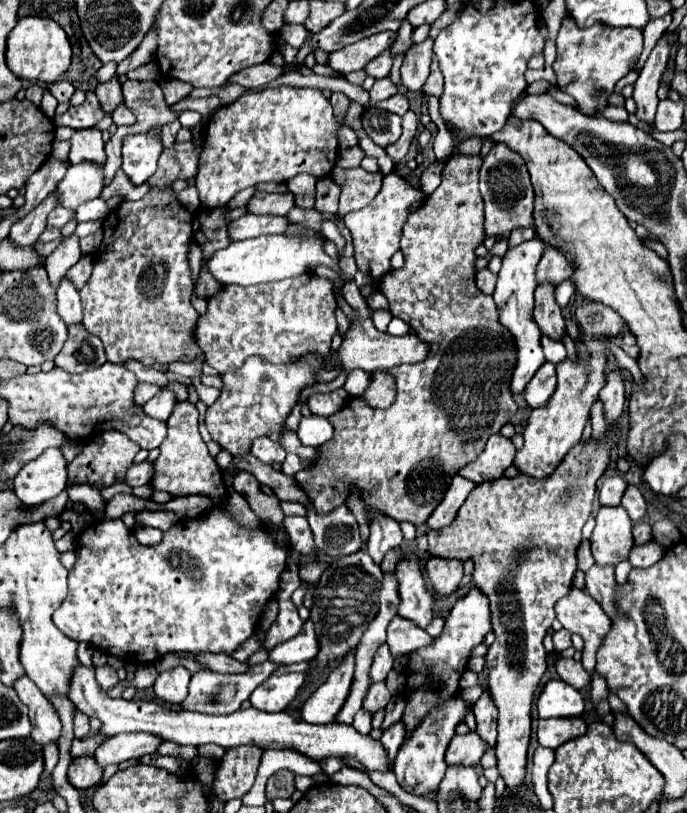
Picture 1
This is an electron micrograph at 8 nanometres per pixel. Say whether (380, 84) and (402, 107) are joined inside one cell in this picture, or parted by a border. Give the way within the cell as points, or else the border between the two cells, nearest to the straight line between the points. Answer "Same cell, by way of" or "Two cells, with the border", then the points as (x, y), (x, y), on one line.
Two cells, with the border (372, 103), (389, 99), (389, 97), (392, 97), (395, 93), (399, 92)

